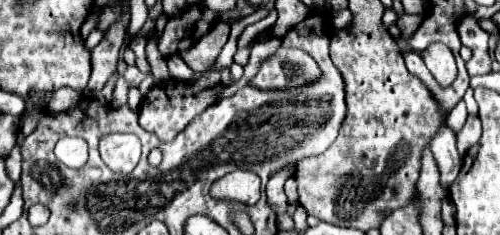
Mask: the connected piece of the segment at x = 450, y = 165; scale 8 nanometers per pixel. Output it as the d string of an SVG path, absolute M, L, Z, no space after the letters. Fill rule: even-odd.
M443 124L439 128L439 134L435 134L435 138L431 140L431 150L441 172L441 184L443 188L449 188L449 184L459 174L461 156L455 146L455 132L447 124Z

